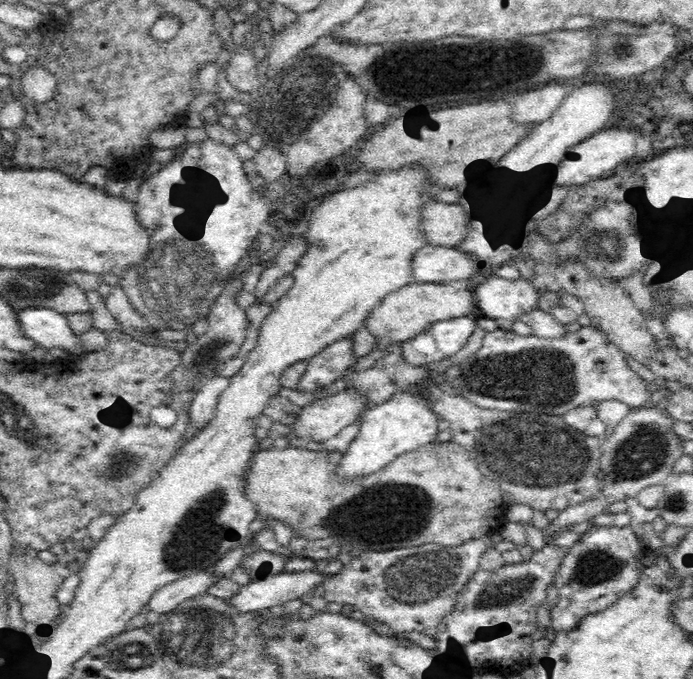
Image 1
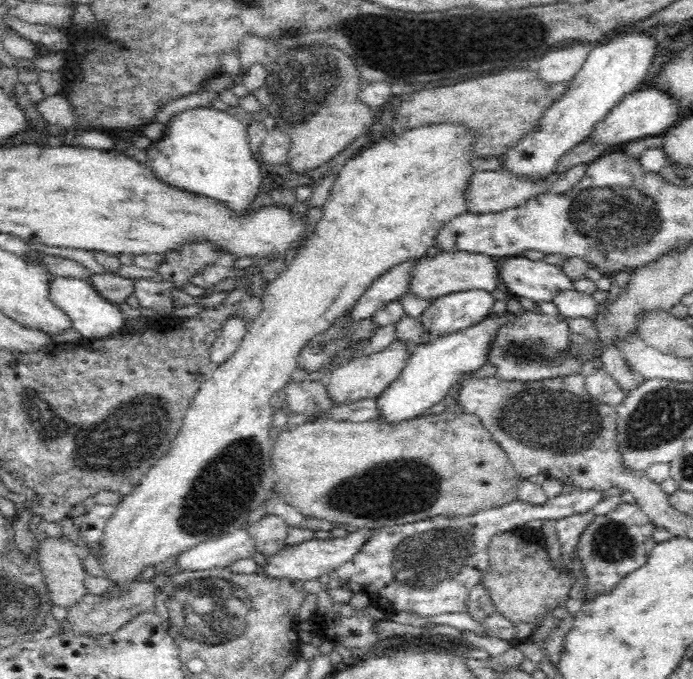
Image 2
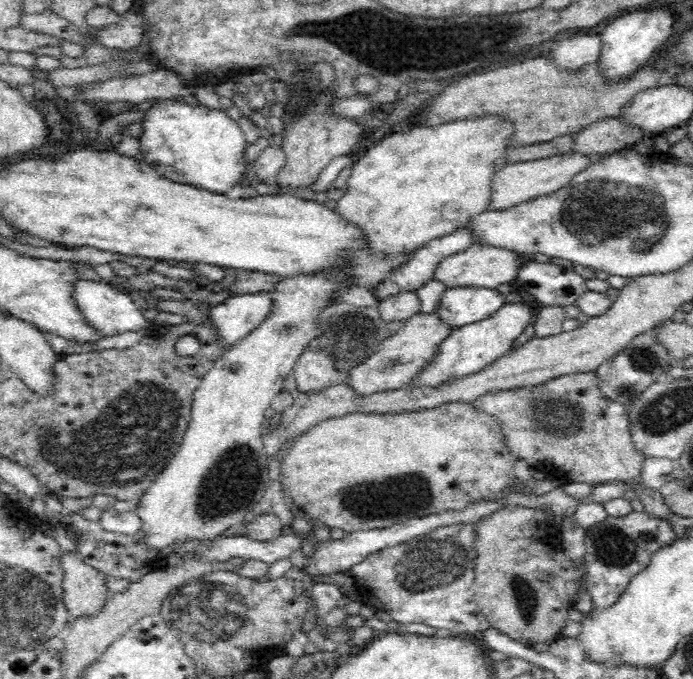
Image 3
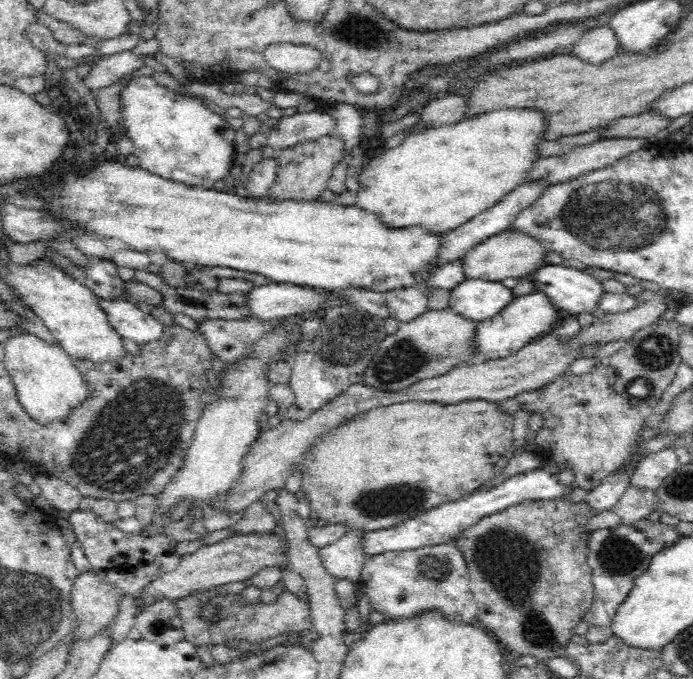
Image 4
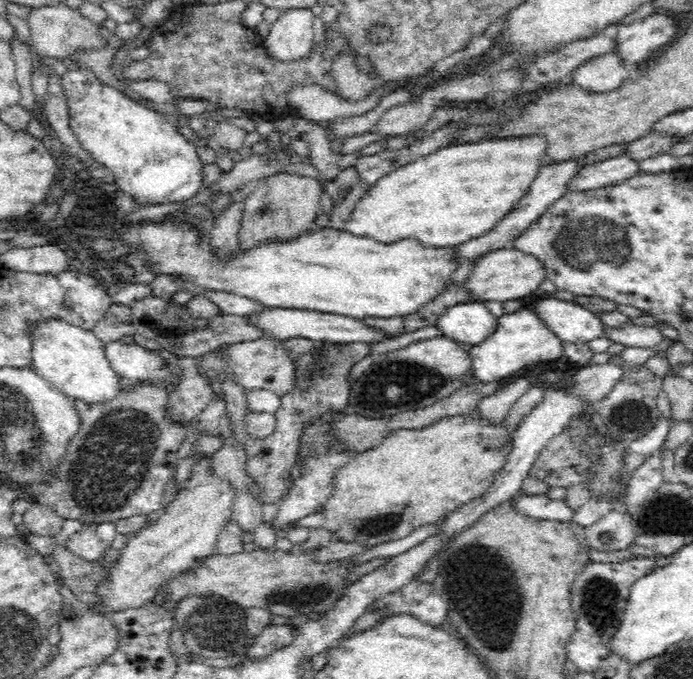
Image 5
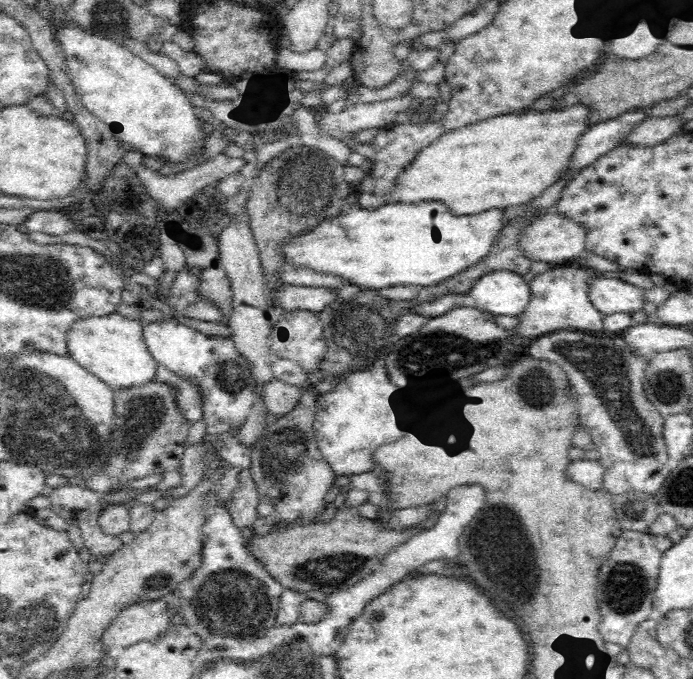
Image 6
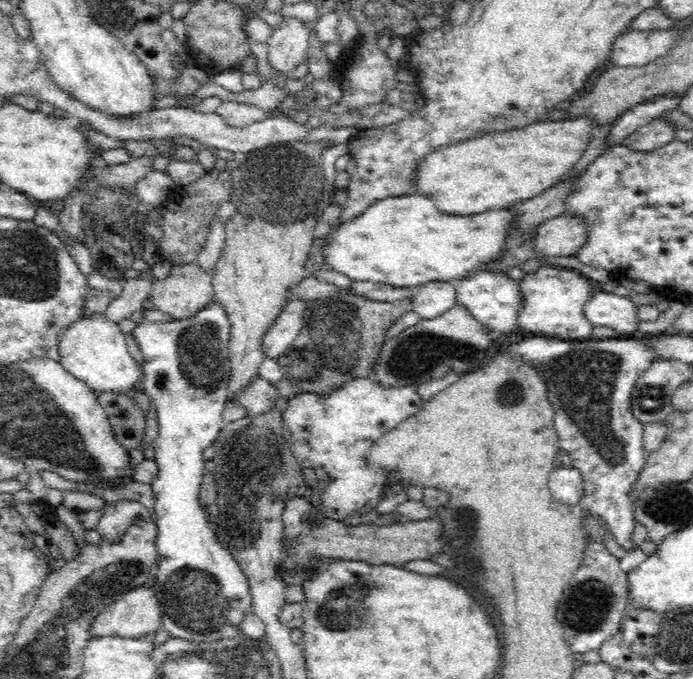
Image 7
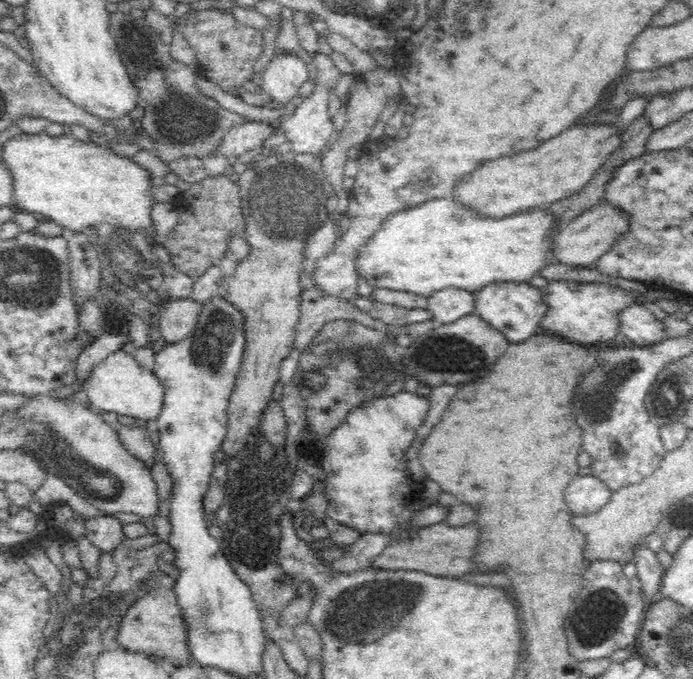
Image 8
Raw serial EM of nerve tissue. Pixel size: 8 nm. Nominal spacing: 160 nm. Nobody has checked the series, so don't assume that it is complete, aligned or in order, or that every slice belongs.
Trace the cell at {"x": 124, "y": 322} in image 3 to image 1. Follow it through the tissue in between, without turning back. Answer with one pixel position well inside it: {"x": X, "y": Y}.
{"x": 49, "y": 330}

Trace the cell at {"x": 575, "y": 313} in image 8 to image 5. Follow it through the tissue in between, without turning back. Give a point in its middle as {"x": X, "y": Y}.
{"x": 520, "y": 341}

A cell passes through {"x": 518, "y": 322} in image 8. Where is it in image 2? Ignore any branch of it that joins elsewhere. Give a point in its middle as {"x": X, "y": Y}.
{"x": 462, "y": 311}

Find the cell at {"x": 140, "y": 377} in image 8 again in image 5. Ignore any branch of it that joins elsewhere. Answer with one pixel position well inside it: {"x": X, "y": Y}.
{"x": 69, "y": 358}

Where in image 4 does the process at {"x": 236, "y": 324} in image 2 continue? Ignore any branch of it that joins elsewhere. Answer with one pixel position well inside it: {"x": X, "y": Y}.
{"x": 270, "y": 302}

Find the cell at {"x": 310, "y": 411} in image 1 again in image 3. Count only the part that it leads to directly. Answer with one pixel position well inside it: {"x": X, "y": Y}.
{"x": 398, "y": 359}

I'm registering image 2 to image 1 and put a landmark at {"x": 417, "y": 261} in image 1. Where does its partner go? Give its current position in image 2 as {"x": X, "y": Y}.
{"x": 427, "y": 233}

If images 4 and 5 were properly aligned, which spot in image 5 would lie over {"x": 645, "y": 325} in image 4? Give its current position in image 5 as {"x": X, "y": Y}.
{"x": 623, "y": 354}

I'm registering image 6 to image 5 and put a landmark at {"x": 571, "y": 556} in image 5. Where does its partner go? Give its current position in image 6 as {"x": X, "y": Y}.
{"x": 595, "y": 527}

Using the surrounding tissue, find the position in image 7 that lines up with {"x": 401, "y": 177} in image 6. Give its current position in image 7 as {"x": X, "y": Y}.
{"x": 381, "y": 180}

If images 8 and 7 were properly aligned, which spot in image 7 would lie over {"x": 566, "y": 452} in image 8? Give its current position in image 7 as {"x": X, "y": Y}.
{"x": 557, "y": 443}

